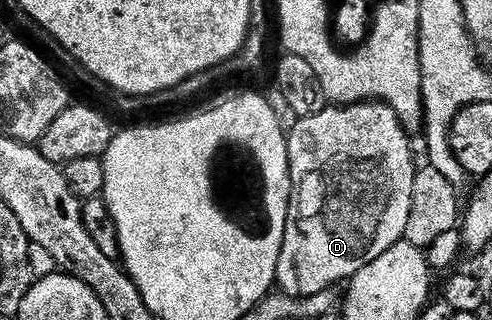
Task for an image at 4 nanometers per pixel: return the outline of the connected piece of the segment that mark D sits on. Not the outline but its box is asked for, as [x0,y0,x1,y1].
[275,101,417,299]

